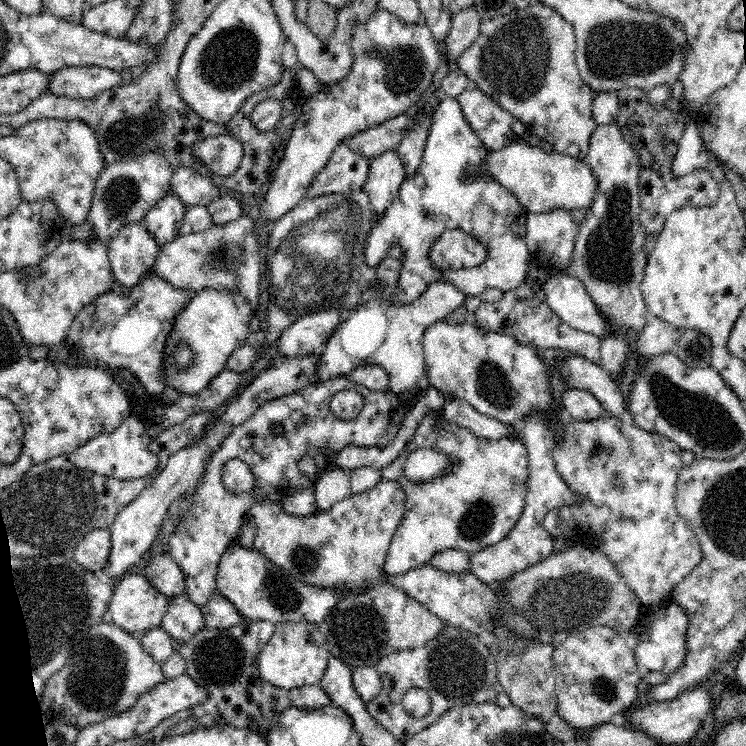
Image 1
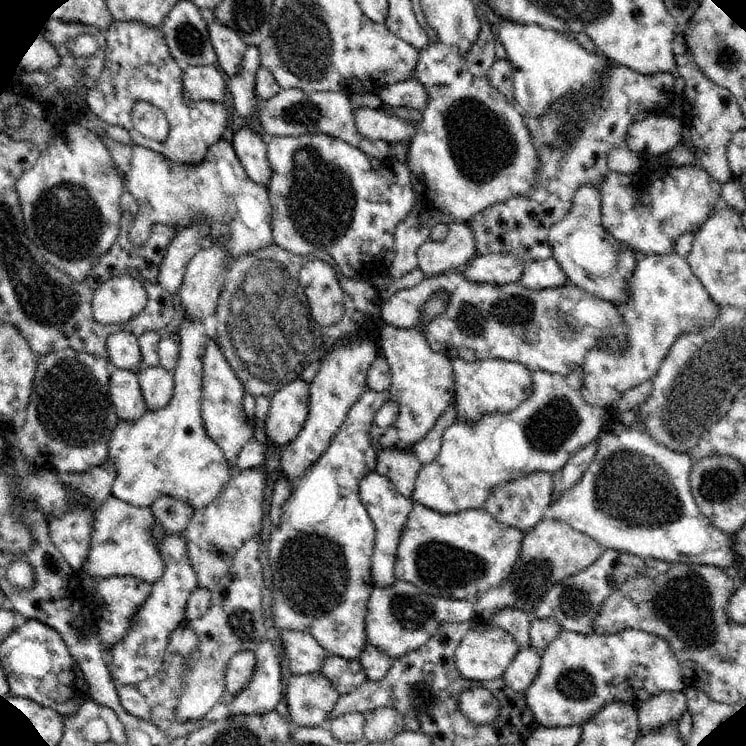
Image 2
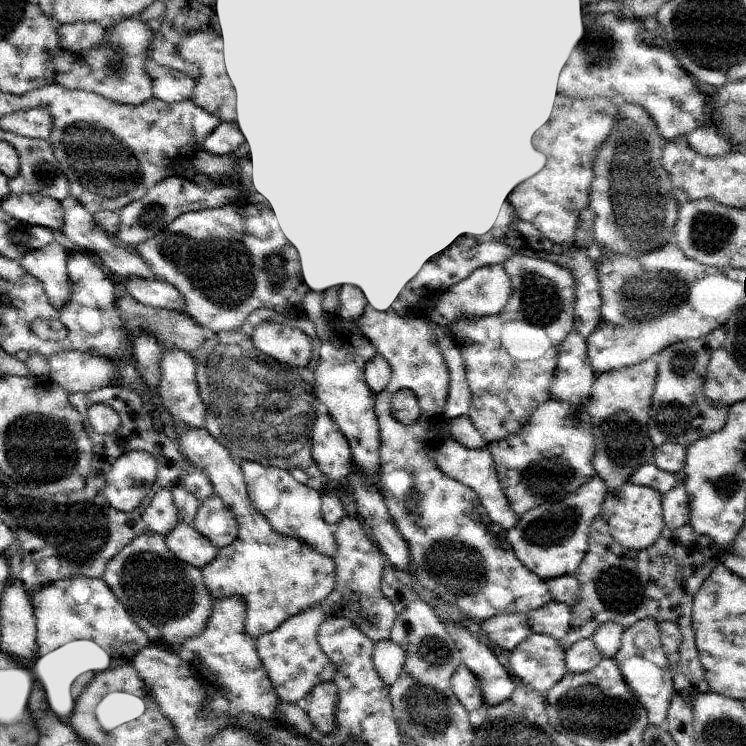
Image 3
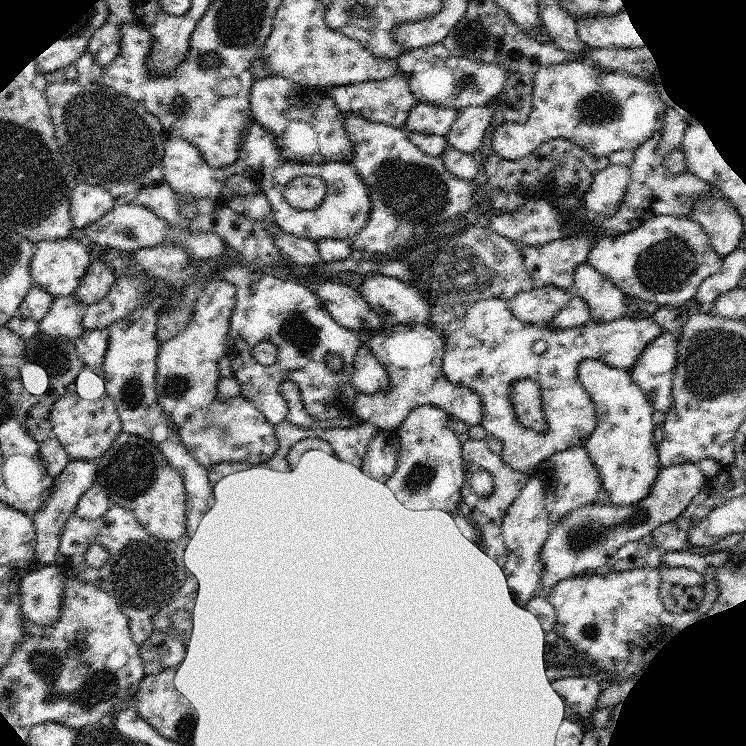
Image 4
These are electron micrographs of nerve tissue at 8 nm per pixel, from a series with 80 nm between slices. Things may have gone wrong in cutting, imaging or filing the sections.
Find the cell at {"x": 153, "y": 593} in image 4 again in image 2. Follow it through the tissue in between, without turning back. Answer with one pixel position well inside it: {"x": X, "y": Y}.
{"x": 573, "y": 603}

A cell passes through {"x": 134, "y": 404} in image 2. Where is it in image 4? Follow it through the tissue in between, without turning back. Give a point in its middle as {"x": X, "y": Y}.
{"x": 430, "y": 119}

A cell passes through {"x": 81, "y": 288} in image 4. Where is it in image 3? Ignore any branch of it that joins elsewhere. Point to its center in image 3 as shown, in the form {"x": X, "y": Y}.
{"x": 508, "y": 631}

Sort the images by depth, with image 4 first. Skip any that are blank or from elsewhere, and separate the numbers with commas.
4, 1, 3, 2

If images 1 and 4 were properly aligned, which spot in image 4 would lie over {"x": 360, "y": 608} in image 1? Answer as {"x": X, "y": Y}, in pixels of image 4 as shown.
{"x": 156, "y": 463}

